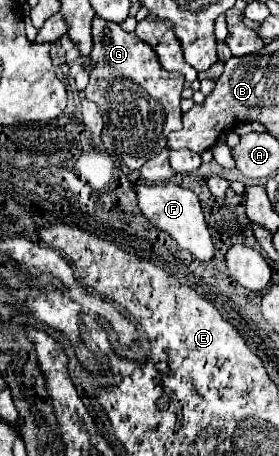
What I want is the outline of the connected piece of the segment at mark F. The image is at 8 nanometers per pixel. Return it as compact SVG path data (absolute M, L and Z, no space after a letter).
M136 182L134 184L134 192L136 192L136 202L138 202L142 214L156 228L160 228L166 234L170 234L178 242L180 248L192 252L198 260L204 260L204 262L212 260L212 252L214 252L212 238L210 238L208 226L204 222L204 214L202 214L198 196L192 190L182 188L178 184L172 184L172 182L166 182L166 184L144 184L144 182Z

